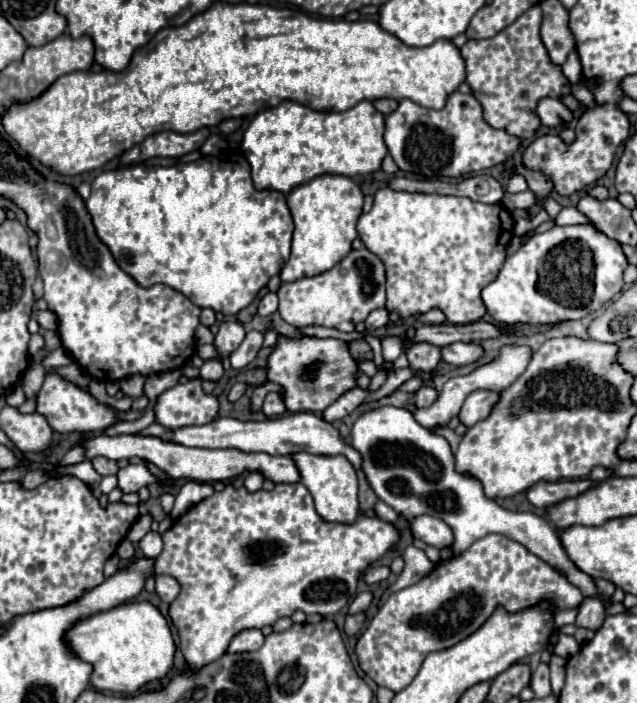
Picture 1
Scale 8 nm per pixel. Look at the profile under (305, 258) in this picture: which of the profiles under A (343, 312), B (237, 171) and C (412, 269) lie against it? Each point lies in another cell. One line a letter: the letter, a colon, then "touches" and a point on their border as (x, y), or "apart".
A: touches (318, 273)
B: touches (292, 233)
C: touches (356, 225)

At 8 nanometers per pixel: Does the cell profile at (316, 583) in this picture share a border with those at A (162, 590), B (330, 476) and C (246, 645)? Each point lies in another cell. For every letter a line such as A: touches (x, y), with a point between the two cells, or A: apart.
A: touches (175, 579)
B: touches (319, 514)
C: touches (240, 631)

